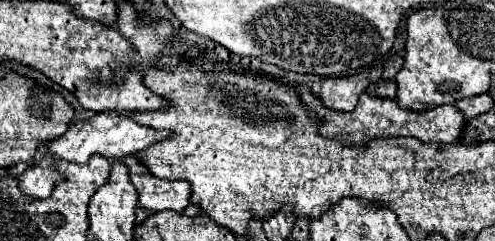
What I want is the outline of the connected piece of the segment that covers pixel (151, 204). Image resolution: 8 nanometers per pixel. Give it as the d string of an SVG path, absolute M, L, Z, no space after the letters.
M136 155L124 157L130 169L130 181L140 193L138 205L150 211L184 211L190 205L190 183L188 181L164 181L146 171L146 165Z

